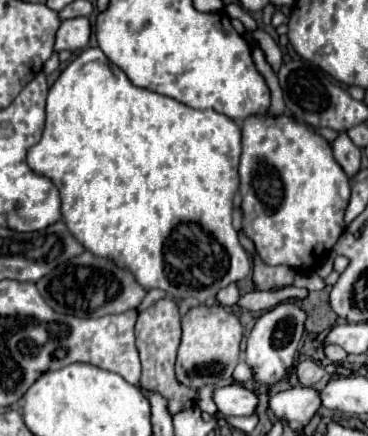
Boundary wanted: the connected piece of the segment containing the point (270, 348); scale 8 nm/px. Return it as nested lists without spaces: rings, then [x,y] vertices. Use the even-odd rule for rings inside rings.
[[[280,303],[278,307],[274,307],[272,311],[268,311],[266,315],[262,315],[256,325],[252,327],[248,341],[246,341],[246,363],[252,369],[252,381],[258,381],[262,385],[266,385],[268,389],[274,387],[278,381],[284,379],[284,375],[288,373],[288,369],[294,363],[296,357],[296,349],[300,343],[300,337],[304,333],[304,321],[306,321],[306,313],[300,311],[300,307],[296,303]]]

